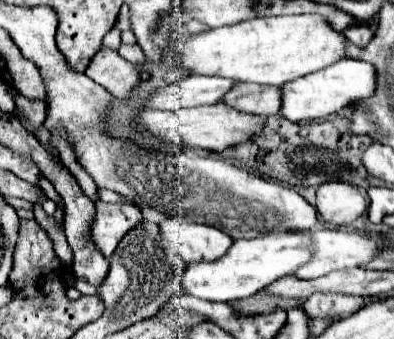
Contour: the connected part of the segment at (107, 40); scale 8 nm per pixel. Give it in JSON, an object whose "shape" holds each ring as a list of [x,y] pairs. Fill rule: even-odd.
{"shape":[[[111,28],[109,34],[103,38],[101,48],[107,46],[107,48],[111,48],[111,50],[117,52],[117,50],[119,50],[119,44],[121,44],[121,32],[119,32],[119,28]]]}

